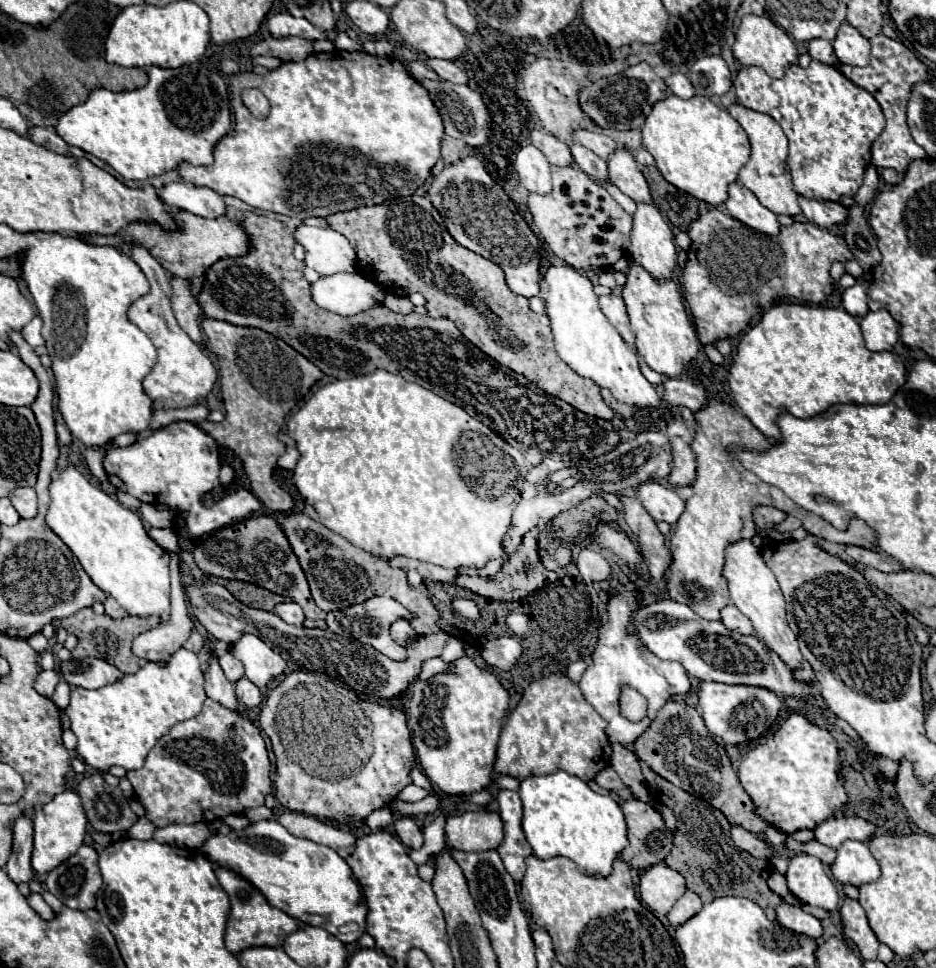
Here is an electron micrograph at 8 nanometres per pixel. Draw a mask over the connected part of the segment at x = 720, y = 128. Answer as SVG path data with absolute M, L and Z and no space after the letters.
M669 95L657 101L641 127L641 139L645 149L655 157L657 169L671 185L711 205L721 205L727 199L727 187L737 179L751 151L743 127L703 95L691 99Z

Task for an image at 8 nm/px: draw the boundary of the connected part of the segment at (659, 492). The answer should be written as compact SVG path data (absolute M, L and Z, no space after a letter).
M655 481L639 485L637 497L643 503L645 511L655 521L665 521L673 525L679 519L679 515L685 511L685 501L677 495L677 491Z

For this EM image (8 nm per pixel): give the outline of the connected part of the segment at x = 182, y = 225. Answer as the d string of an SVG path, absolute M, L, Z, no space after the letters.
M181 211L175 215L179 223L179 231L167 233L159 225L149 225L149 223L129 223L115 235L83 235L83 239L91 245L111 245L111 247L121 247L129 243L137 243L145 247L159 263L163 269L167 269L173 277L185 279L191 283L191 293L197 297L201 291L203 275L205 271L223 257L239 257L249 251L249 237L241 229L241 225L233 219L227 217L217 217L217 219L203 219L193 213Z

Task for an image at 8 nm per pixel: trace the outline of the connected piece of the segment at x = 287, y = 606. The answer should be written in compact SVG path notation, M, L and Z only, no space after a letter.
M293 601L279 603L279 605L275 607L275 613L277 613L285 623L289 623L289 625L303 625L303 621L305 621L303 609L301 609L297 603L293 603Z

